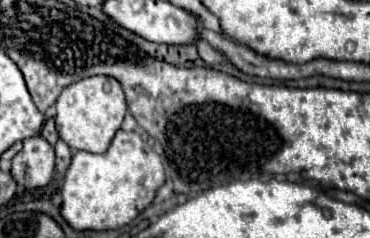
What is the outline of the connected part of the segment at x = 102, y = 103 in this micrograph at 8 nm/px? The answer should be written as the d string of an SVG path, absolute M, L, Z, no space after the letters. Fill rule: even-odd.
M91 76L67 86L57 98L57 132L73 150L87 152L105 152L121 128L127 102L121 90L121 84L111 76Z

